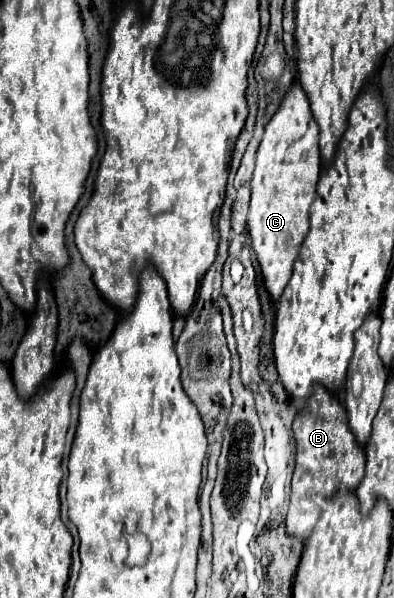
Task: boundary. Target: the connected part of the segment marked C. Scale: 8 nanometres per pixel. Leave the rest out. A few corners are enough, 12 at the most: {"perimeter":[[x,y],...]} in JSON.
{"perimeter":[[295,81],[269,119],[247,229],[277,301],[309,227],[319,127]]}

